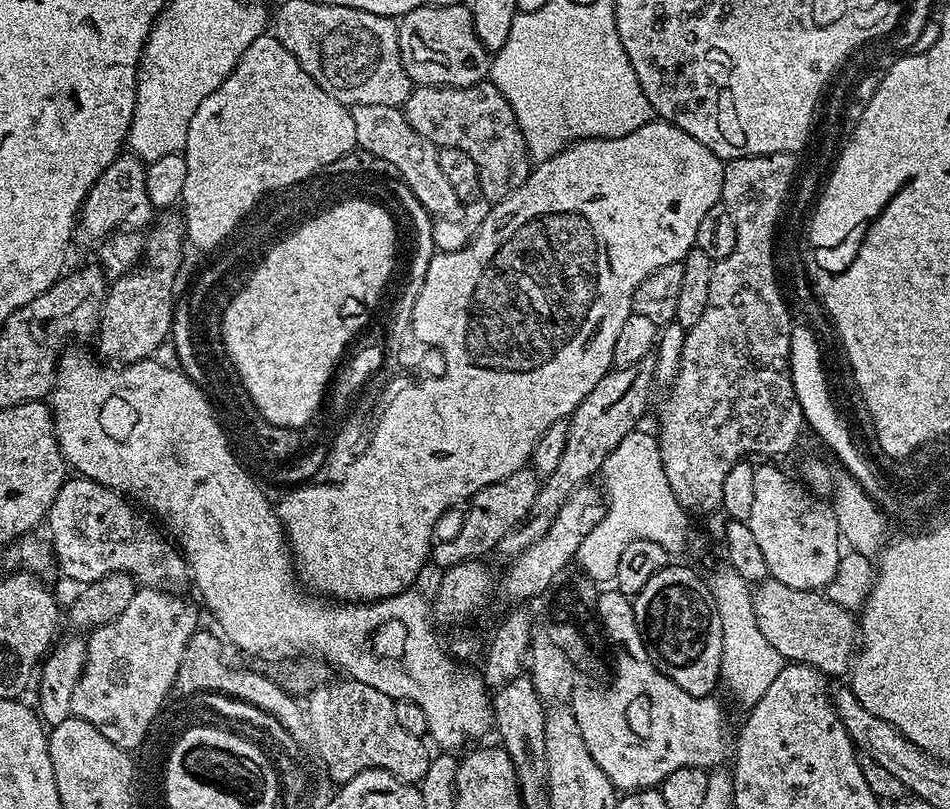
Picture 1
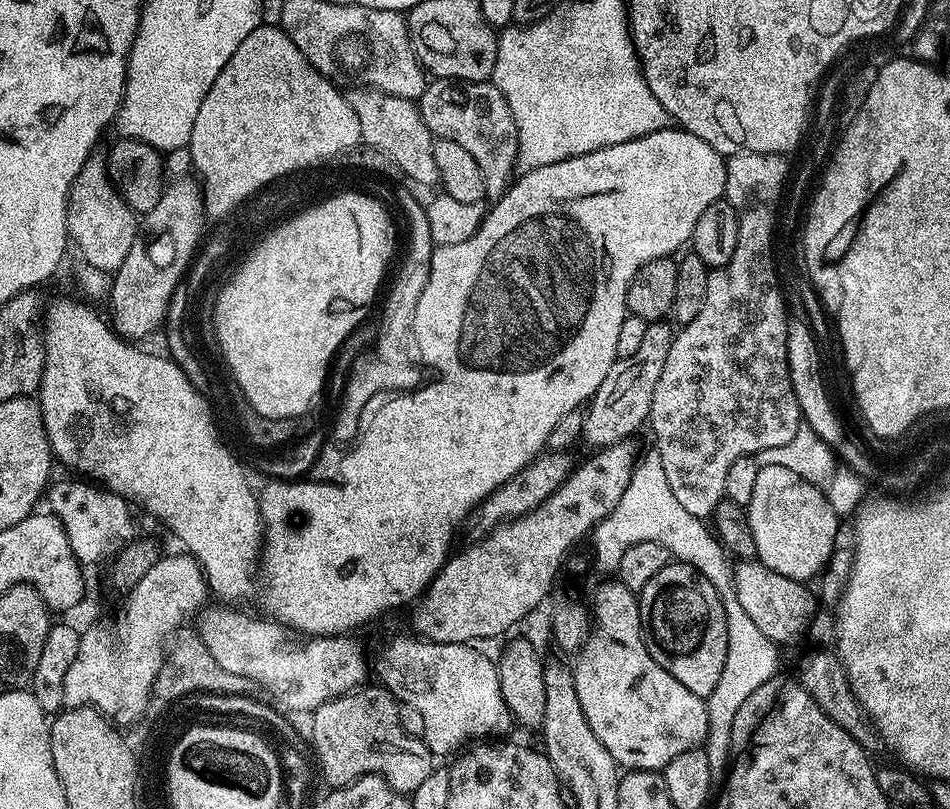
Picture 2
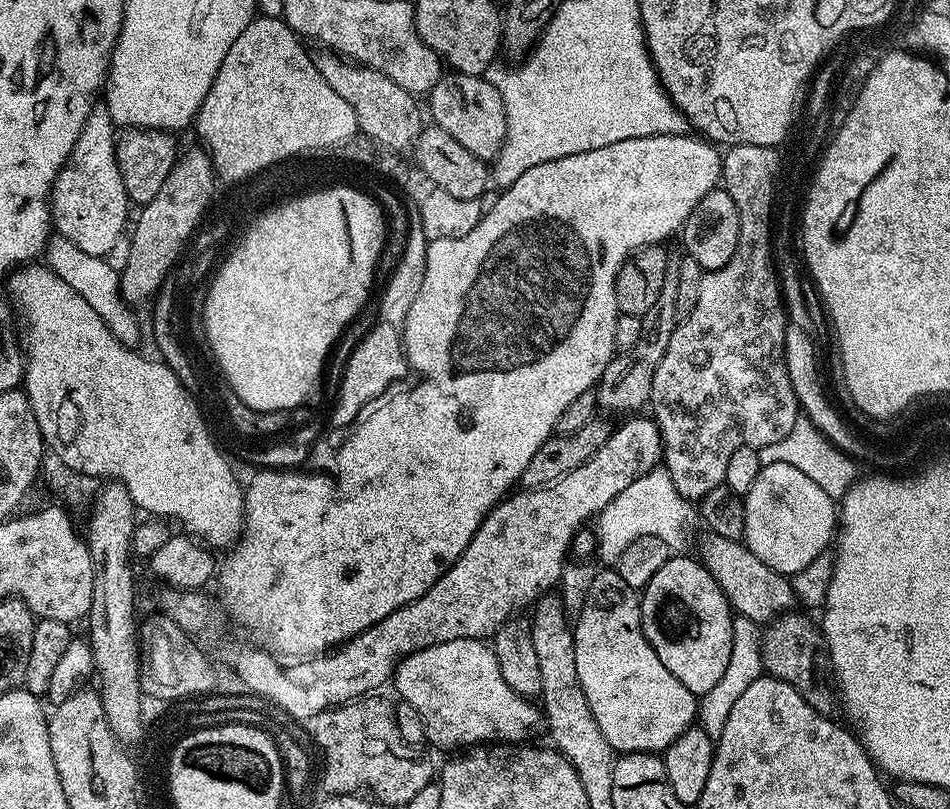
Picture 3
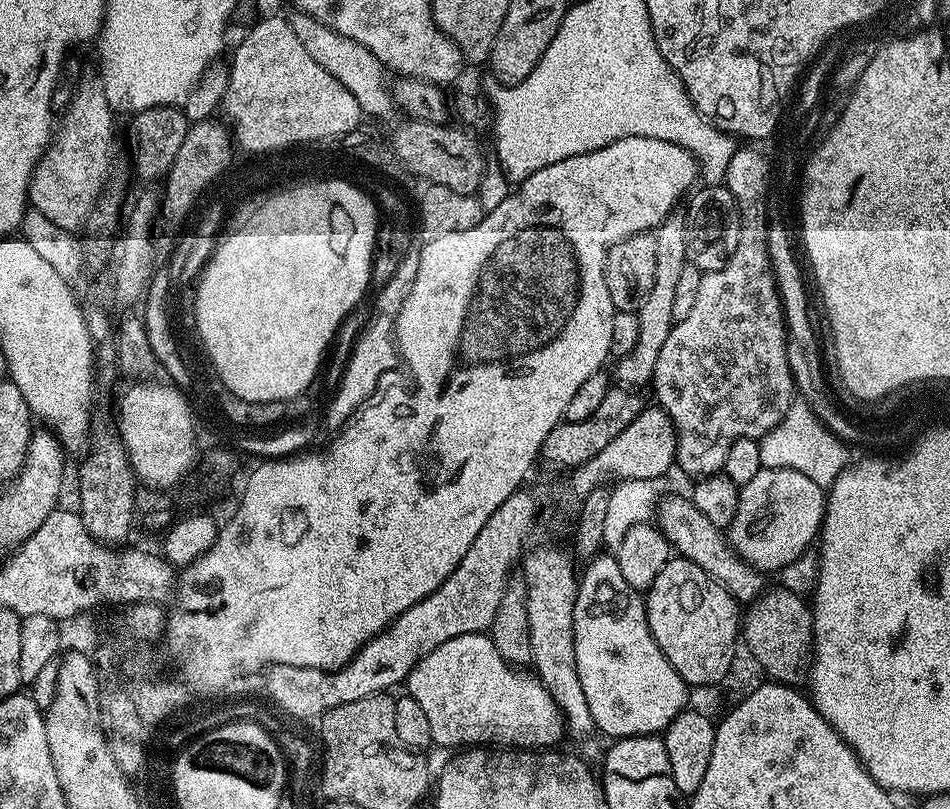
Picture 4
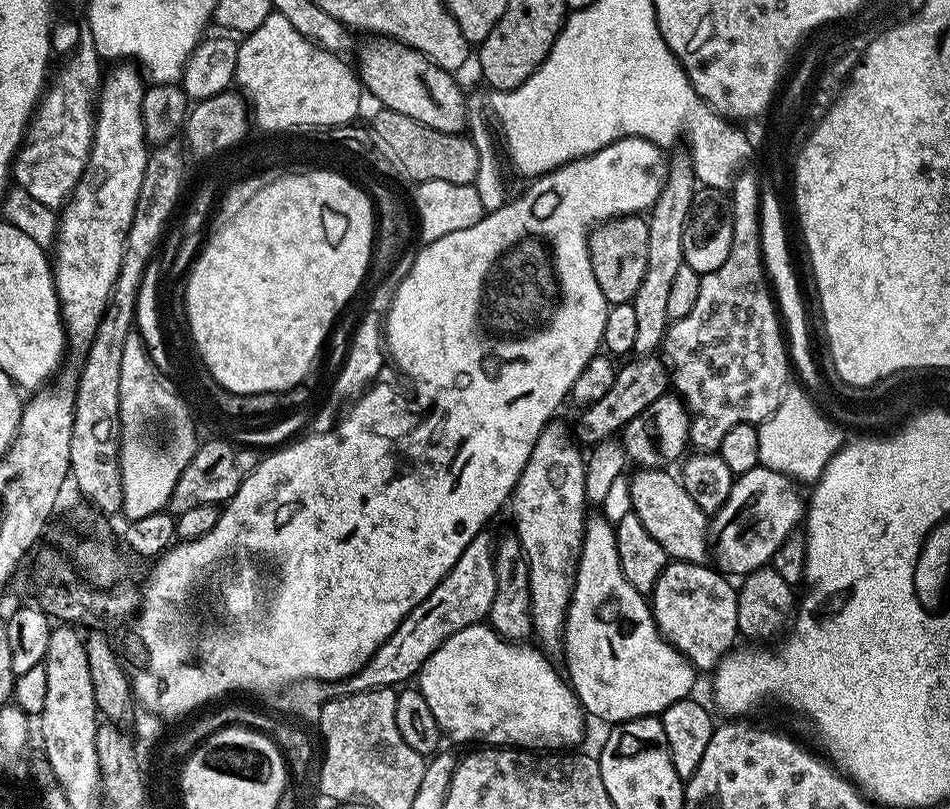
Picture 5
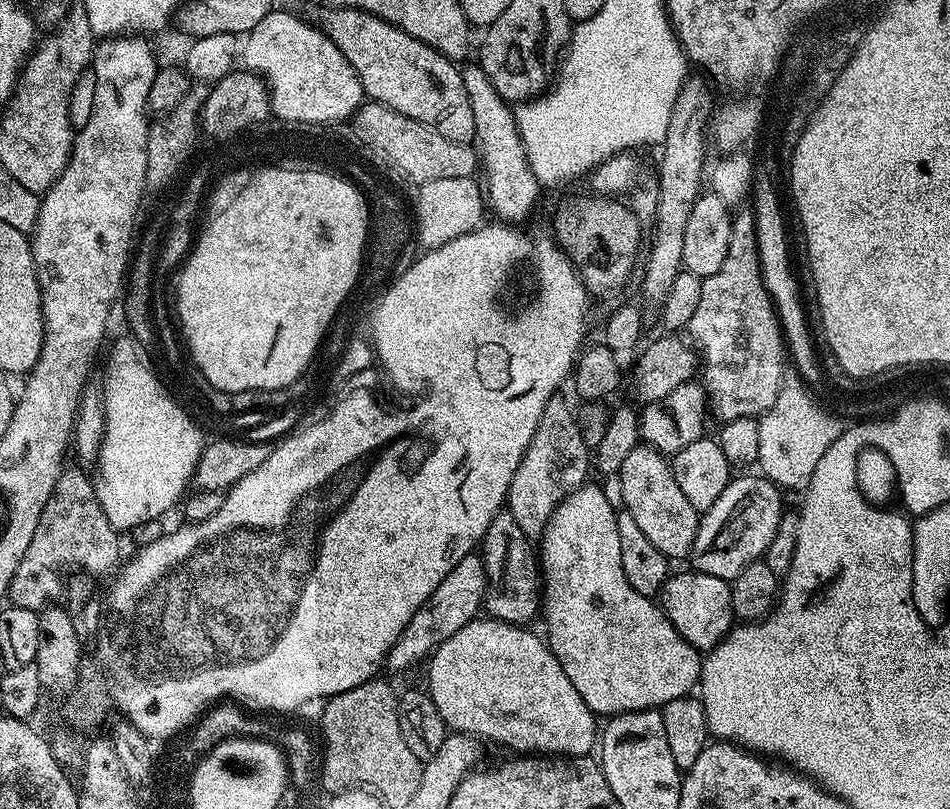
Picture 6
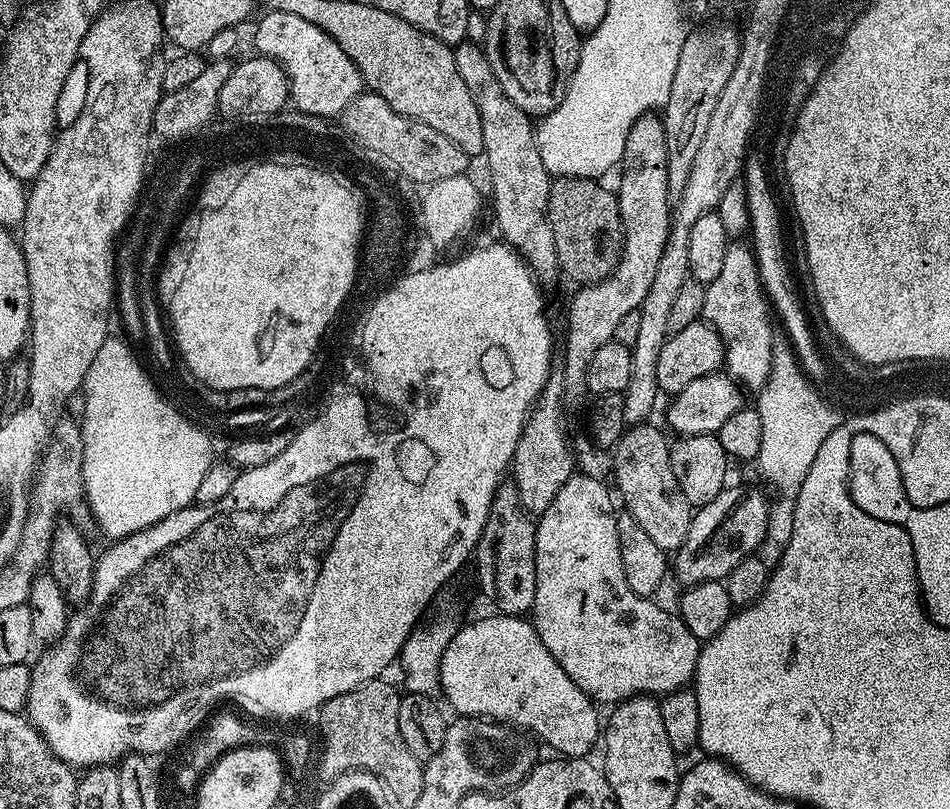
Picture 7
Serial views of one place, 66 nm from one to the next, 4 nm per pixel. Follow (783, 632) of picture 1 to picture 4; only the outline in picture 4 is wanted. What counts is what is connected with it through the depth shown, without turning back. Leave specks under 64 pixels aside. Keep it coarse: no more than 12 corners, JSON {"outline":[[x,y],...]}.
{"outline":[[687,495],[661,499],[658,527],[677,557],[702,566],[741,605],[765,573]]}

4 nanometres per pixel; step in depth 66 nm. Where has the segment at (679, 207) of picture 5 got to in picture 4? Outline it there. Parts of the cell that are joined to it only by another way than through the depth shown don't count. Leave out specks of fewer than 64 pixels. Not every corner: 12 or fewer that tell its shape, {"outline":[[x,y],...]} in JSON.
{"outline":[[685,217],[655,229],[654,287],[642,302],[638,342],[616,376],[647,385],[670,335],[674,293],[688,263]]}

